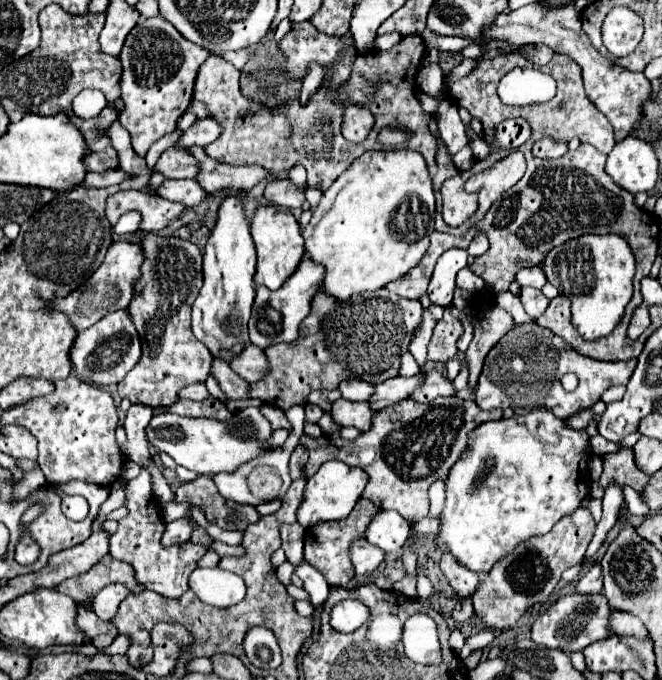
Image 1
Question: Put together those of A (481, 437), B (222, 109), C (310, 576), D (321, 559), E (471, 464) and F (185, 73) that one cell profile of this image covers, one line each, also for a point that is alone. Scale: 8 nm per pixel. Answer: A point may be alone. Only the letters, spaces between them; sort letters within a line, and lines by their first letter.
A E
B
C
D
F

